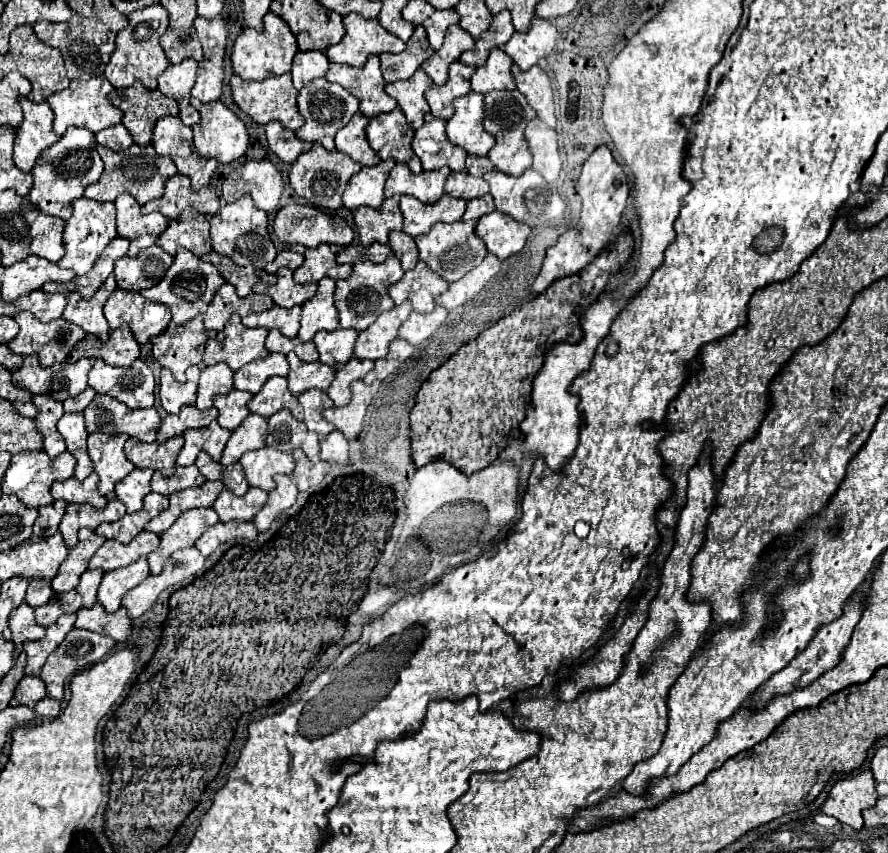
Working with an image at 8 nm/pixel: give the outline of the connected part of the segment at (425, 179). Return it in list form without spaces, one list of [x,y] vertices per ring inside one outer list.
[[[396,163],[386,181],[386,191],[398,195],[412,195],[422,203],[436,203],[444,195],[444,181],[448,175],[450,175],[448,167],[436,171],[422,171],[416,175],[408,169],[408,165]]]

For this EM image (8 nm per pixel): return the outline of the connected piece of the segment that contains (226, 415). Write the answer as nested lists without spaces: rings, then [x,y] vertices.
[[[232,389],[228,395],[216,395],[214,407],[220,411],[218,423],[224,429],[234,431],[250,415],[248,405],[246,405],[250,399],[252,399],[252,393],[236,391],[236,389]]]

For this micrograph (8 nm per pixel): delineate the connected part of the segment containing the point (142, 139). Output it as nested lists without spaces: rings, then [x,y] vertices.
[[[134,81],[134,85],[126,89],[114,89],[110,93],[110,101],[114,105],[122,103],[122,123],[134,137],[136,145],[150,143],[152,129],[160,117],[178,115],[174,99],[168,99],[158,89],[148,91],[140,81]]]

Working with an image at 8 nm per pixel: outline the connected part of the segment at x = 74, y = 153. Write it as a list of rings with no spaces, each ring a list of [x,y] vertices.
[[[70,127],[58,143],[44,149],[36,159],[30,175],[34,177],[34,187],[28,193],[28,201],[42,213],[68,219],[72,215],[72,201],[78,199],[90,183],[96,183],[102,175],[104,163],[96,153],[96,139],[84,127]]]

